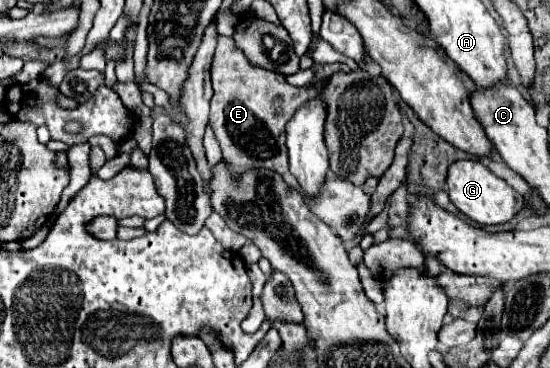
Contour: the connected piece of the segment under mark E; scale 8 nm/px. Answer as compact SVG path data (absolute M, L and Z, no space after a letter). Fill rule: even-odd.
M219 37L217 51L211 65L213 79L213 99L211 99L211 115L209 123L215 131L217 141L223 149L223 159L231 165L233 175L243 173L249 167L267 167L277 169L277 173L285 179L287 185L299 189L295 177L289 171L287 161L287 145L285 145L285 125L295 115L297 107L313 101L319 93L315 85L295 87L287 83L285 75L277 75L273 71L265 71L261 67L253 67L243 55L237 51L233 37ZM275 95L283 97L281 113L273 113L271 101Z

